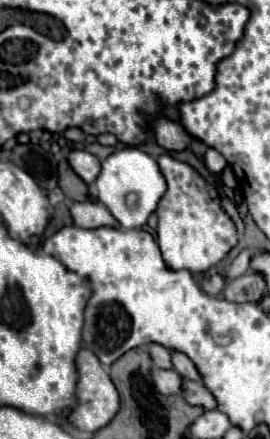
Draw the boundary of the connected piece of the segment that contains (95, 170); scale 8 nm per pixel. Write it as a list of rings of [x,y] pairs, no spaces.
[[[73,150],[69,154],[69,164],[79,174],[79,178],[87,184],[91,184],[101,172],[101,162],[97,160],[97,156],[93,156],[87,150]]]

